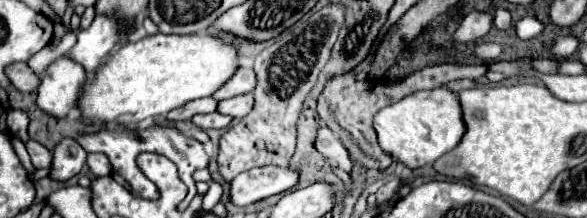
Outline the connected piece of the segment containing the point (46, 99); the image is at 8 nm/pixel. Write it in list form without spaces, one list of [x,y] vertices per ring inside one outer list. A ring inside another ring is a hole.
[[[60,57],[42,75],[38,87],[38,107],[54,117],[64,117],[80,95],[80,89],[86,81],[82,65],[76,65],[70,57]]]

